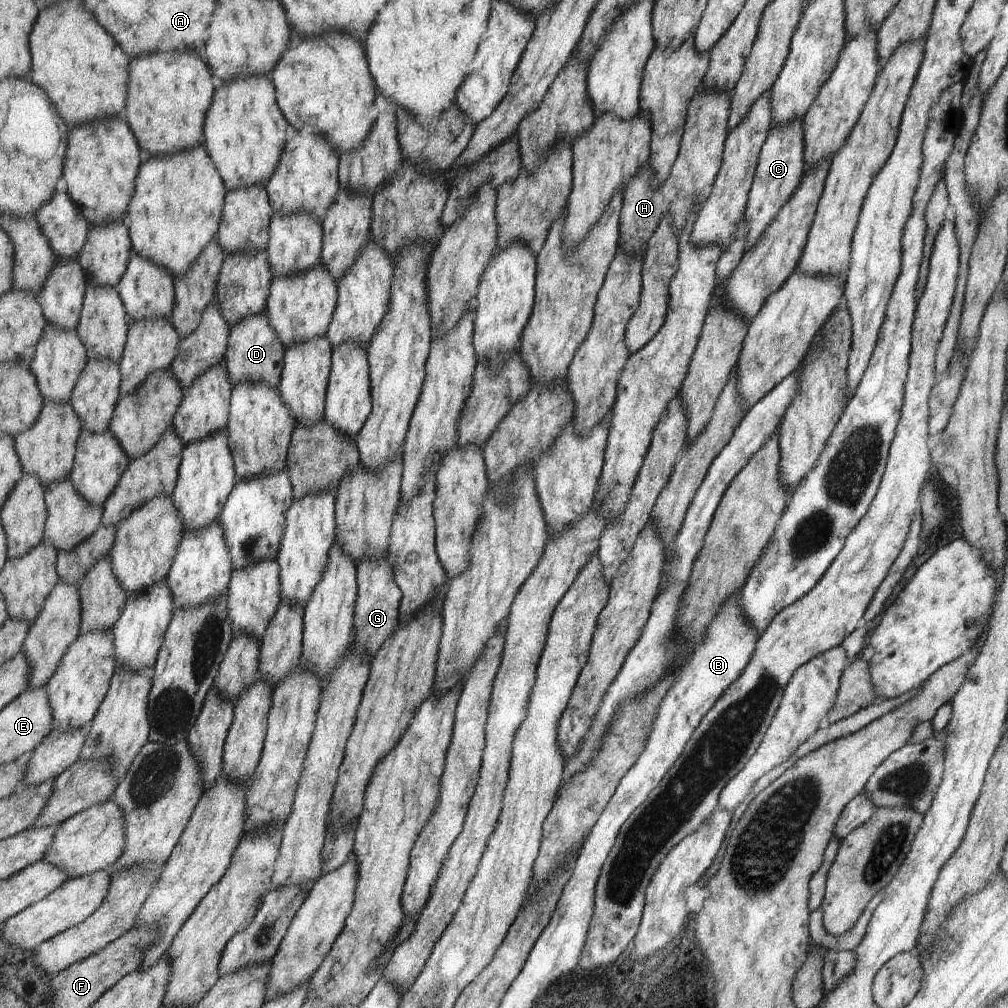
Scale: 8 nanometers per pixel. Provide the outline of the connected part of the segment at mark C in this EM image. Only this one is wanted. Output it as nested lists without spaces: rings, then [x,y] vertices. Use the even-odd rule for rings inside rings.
[[[791,120],[791,124],[775,126],[768,130],[758,154],[757,168],[754,171],[753,182],[750,184],[749,198],[746,199],[745,215],[742,220],[746,224],[745,250],[753,248],[763,238],[763,230],[777,216],[779,208],[789,200],[789,197],[799,186],[803,174],[803,132],[802,120]]]

